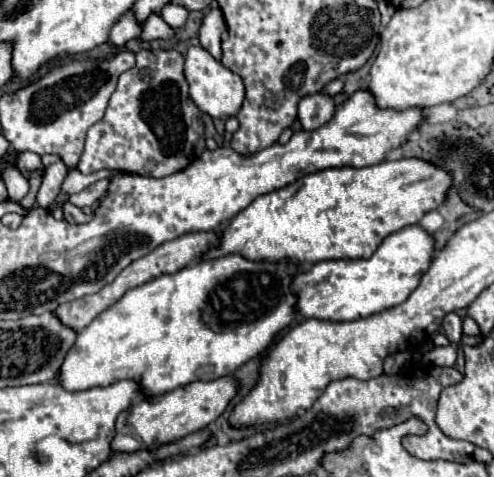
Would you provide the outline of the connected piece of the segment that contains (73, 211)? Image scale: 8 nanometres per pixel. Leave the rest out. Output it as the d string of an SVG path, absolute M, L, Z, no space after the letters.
M65 201L65 205L63 205L63 213L65 213L65 221L69 221L69 223L85 223L85 221L89 221L91 219L91 215L85 215L79 207L75 207L75 205L71 205L69 201Z

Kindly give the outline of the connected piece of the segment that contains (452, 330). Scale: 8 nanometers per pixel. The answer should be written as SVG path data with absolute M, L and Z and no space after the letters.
M449 313L449 315L443 319L443 327L445 327L445 335L447 335L449 343L451 343L451 345L457 345L457 343L461 341L461 335L463 335L459 315Z

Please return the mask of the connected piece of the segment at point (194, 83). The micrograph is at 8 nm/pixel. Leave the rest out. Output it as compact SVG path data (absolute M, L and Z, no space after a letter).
M189 47L185 55L185 77L193 103L213 119L229 119L241 109L245 99L245 85L241 77L237 77L237 73L233 73L231 69L225 69L203 47Z

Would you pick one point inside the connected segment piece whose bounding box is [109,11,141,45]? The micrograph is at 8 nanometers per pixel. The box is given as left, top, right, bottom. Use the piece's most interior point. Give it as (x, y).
(126, 28)

